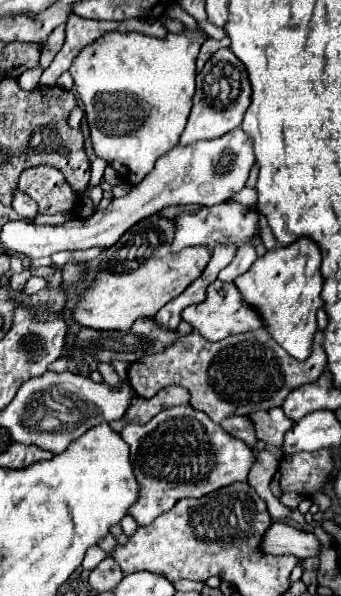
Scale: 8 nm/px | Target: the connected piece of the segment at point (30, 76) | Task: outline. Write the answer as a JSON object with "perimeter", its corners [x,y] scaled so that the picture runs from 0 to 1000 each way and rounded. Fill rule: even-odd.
{"perimeter":[[[117,109],[97,116],[82,116],[50,131],[50,136],[70,151],[91,153],[114,144],[123,119],[129,119],[129,116],[123,116]]]}

